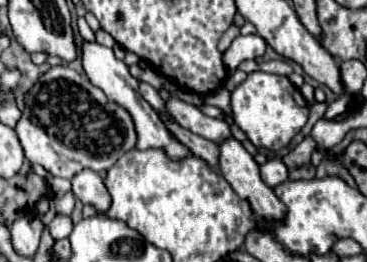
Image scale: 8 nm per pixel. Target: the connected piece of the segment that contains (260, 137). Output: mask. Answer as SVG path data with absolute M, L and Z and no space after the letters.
M250 72L248 78L232 90L232 120L246 134L246 138L256 146L268 152L278 152L290 144L290 140L306 126L308 122L308 104L298 88L290 84L286 76Z

